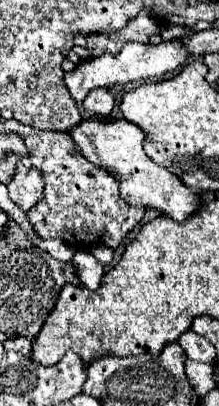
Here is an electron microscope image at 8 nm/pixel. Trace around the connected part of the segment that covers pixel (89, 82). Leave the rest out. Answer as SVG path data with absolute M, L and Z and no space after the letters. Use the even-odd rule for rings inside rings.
M179 38L175 40L167 40L167 42L161 42L161 44L141 44L141 42L127 42L123 46L123 50L113 56L113 54L103 54L103 56L97 56L97 58L91 58L89 62L83 62L78 64L72 72L64 73L64 83L67 84L71 96L77 100L77 102L83 102L83 98L93 90L93 88L101 88L101 86L109 86L109 84L127 84L127 82L139 82L139 80L145 80L145 78L159 78L163 74L169 74L169 72L175 72L179 66L183 66L183 60L187 60L191 54L187 54L187 50L183 50L183 42Z

